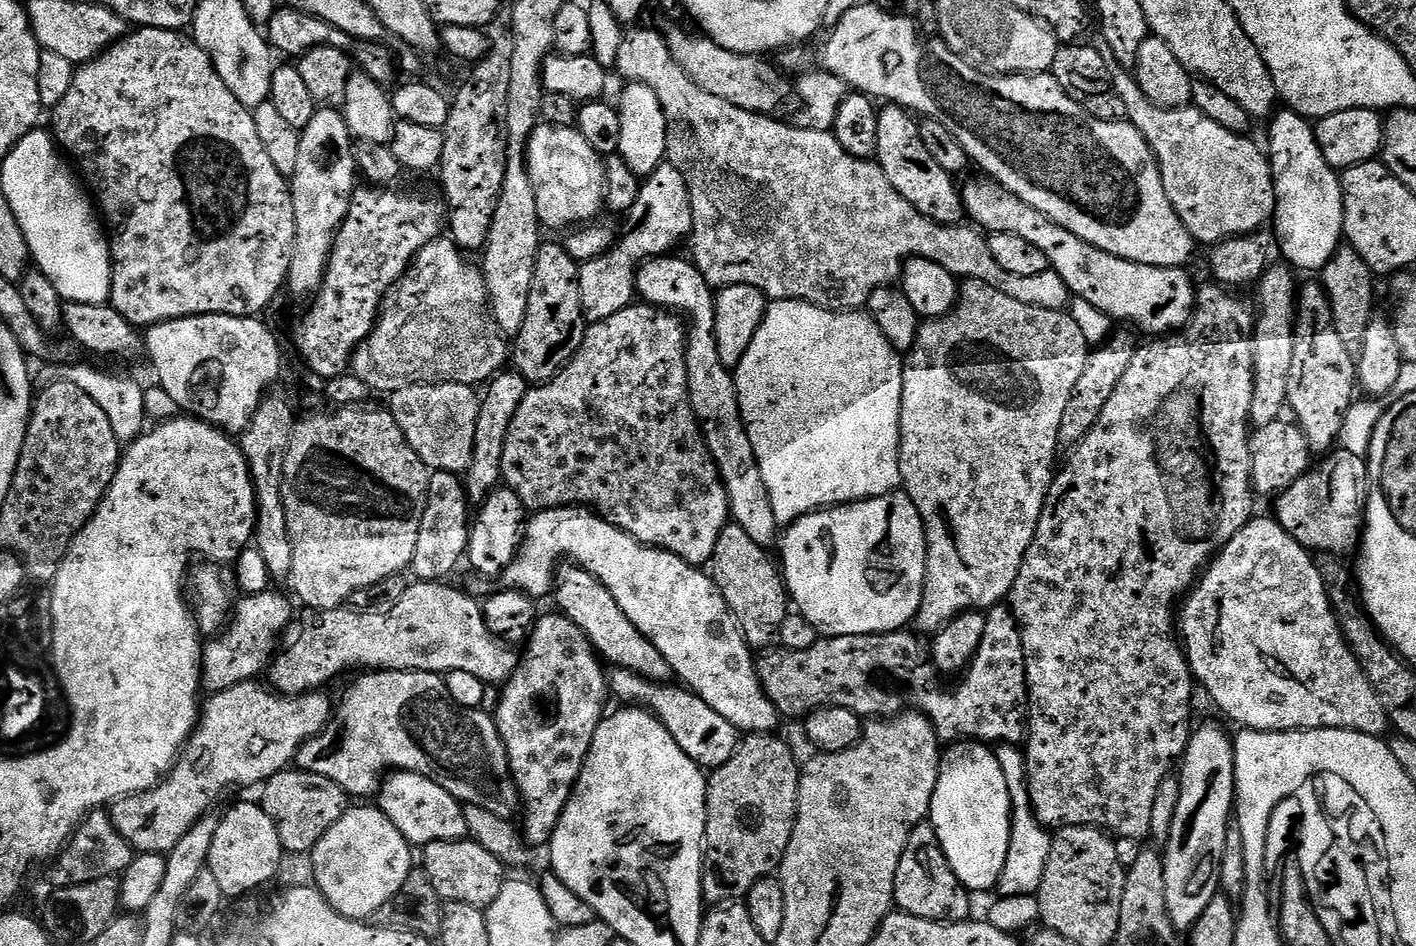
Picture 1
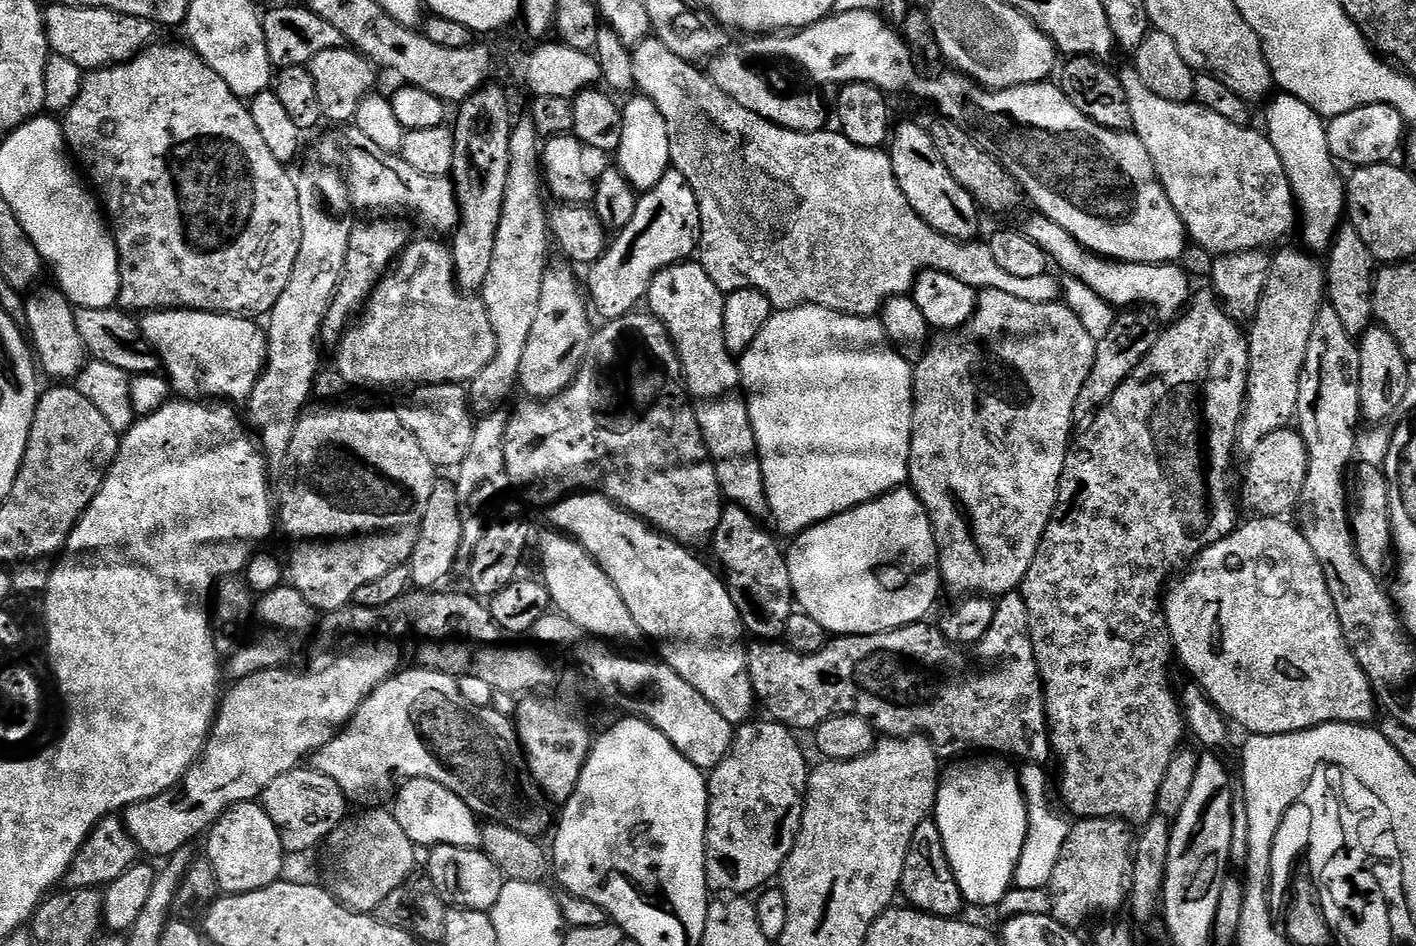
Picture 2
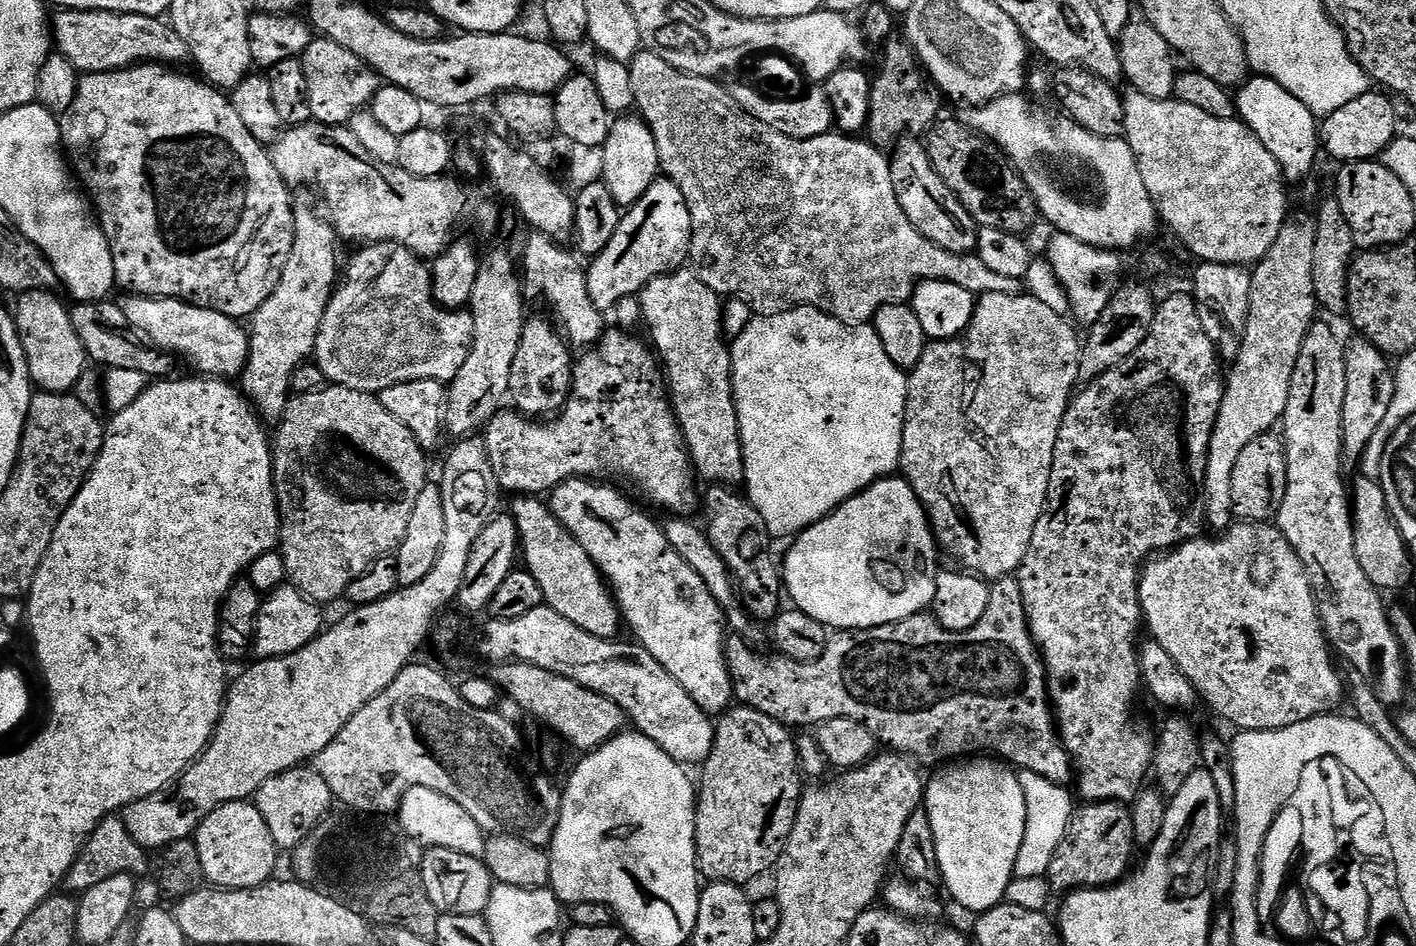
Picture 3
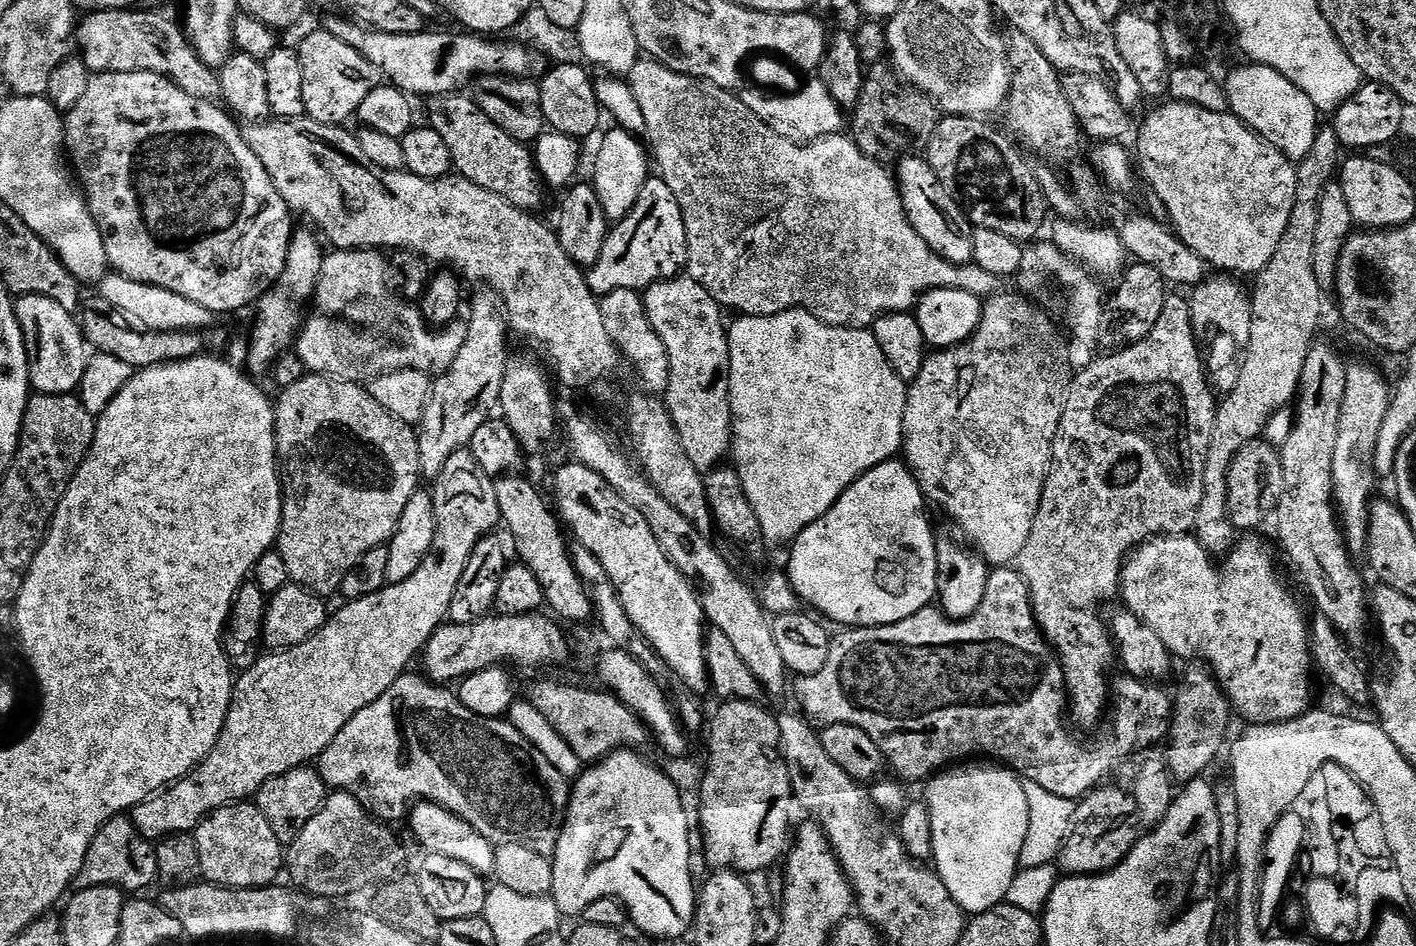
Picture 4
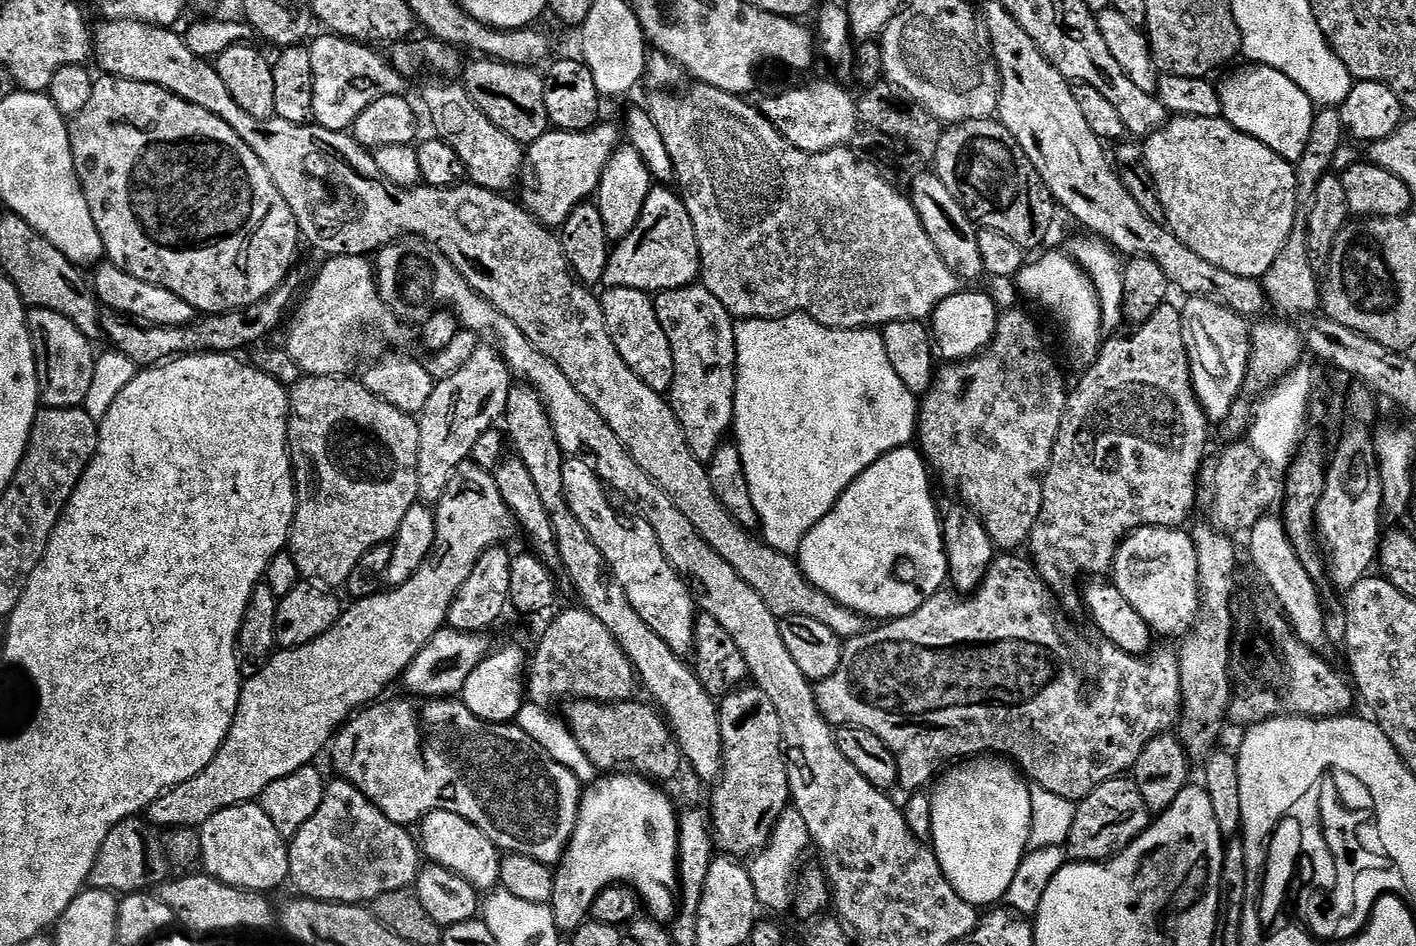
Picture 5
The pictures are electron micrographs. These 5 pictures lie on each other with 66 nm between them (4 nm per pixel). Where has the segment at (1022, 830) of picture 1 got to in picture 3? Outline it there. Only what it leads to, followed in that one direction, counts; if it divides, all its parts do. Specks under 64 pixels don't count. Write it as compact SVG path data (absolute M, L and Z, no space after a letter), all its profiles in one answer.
M1024 772L1022 779L1028 803L1028 826L1024 835L1024 845L1018 854L1016 872L1020 876L1044 876L1056 856L1056 851L1063 844L1065 847L1069 839L1074 819L1072 796L1061 785L1050 782L1033 772Z

